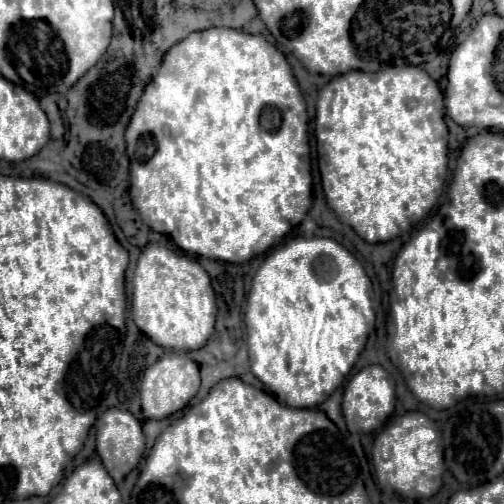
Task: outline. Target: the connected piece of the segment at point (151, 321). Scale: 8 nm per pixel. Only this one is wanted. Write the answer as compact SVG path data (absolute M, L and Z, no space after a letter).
M150 243L140 253L132 283L132 319L142 333L160 347L204 347L214 331L218 307L210 275L194 257Z

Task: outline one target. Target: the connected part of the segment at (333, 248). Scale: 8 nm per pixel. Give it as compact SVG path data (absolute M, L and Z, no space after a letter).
M298 235L280 243L252 279L244 313L252 373L288 407L316 407L342 385L374 325L373 289L364 267L340 243L328 237Z

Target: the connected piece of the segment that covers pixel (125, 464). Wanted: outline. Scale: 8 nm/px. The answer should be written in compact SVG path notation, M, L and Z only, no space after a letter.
M108 409L96 421L96 453L100 455L106 471L116 483L120 483L138 465L144 453L144 447L146 447L146 439L142 433L142 423L130 411Z

